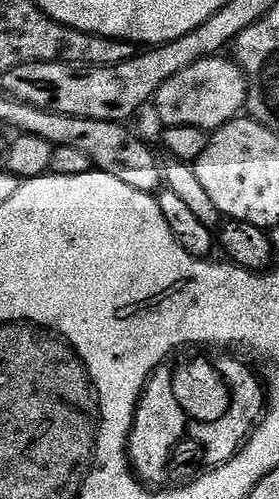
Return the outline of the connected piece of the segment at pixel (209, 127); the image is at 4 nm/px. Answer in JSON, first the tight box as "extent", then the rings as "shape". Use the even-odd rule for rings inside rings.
{"extent":[152,55,246,134],"shape":[[[217,55],[196,62],[160,86],[152,101],[152,109],[162,126],[196,126],[210,134],[224,127],[241,113],[238,111],[246,108],[246,74],[233,59],[222,59],[226,58]]]}

